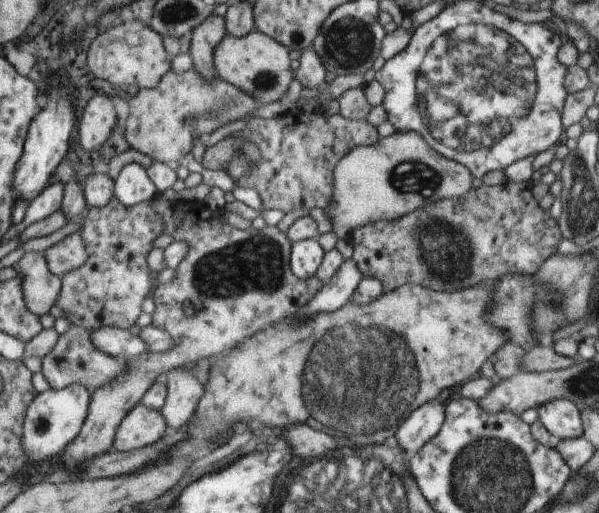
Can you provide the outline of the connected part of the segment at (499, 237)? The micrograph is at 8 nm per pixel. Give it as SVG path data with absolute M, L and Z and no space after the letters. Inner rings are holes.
M505 179L504 182L494 185L486 186L483 185L479 188L473 188L465 196L461 196L455 199L445 199L438 202L433 202L429 205L423 205L423 207L418 207L415 211L399 217L399 219L393 219L387 221L384 224L367 224L364 227L354 229L353 237L351 242L353 243L354 253L351 258L357 263L357 268L363 274L363 278L376 277L381 281L384 287L385 292L393 291L403 284L413 283L421 284L422 286L434 289L438 292L450 292L450 291L459 291L465 288L471 288L472 286L477 286L481 281L496 281L501 277L508 275L508 273L519 272L520 274L534 274L535 271L540 268L542 263L545 263L547 257L551 257L557 251L557 243L561 239L561 230L560 225L557 225L549 213L545 213L539 203L535 201L535 197L531 195L527 183L515 183L509 179Z

